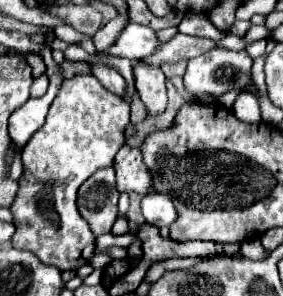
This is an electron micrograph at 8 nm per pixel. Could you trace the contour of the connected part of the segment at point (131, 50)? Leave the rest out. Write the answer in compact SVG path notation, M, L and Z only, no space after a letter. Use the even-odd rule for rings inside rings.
M129 22L119 32L117 40L105 52L97 52L97 56L107 54L107 56L139 60L139 58L145 58L145 56L153 54L157 48L159 48L159 42L155 38L155 32L149 26Z

